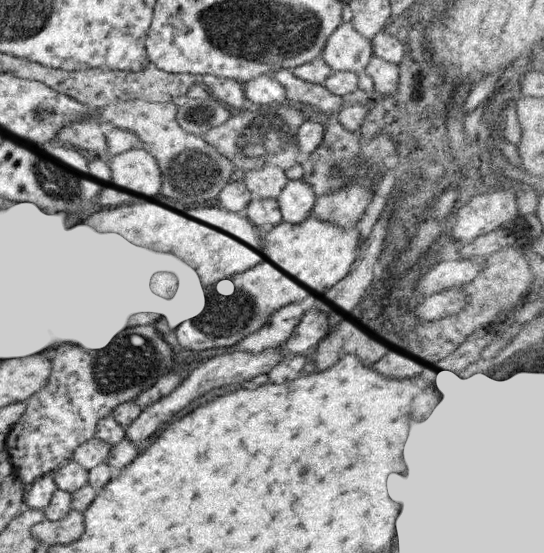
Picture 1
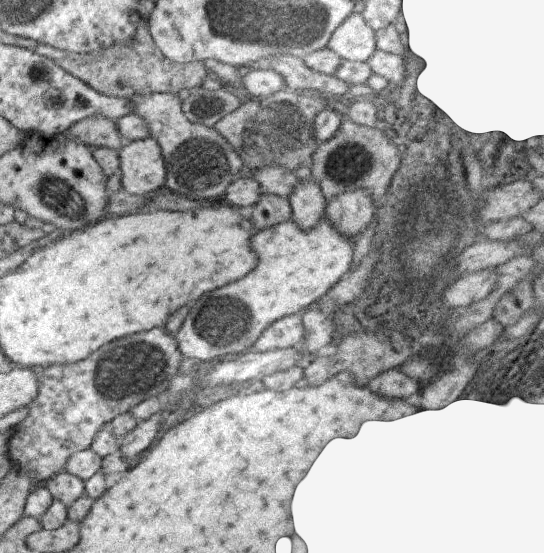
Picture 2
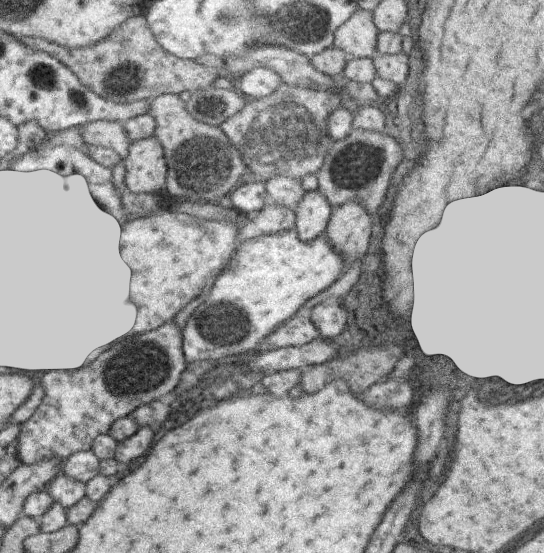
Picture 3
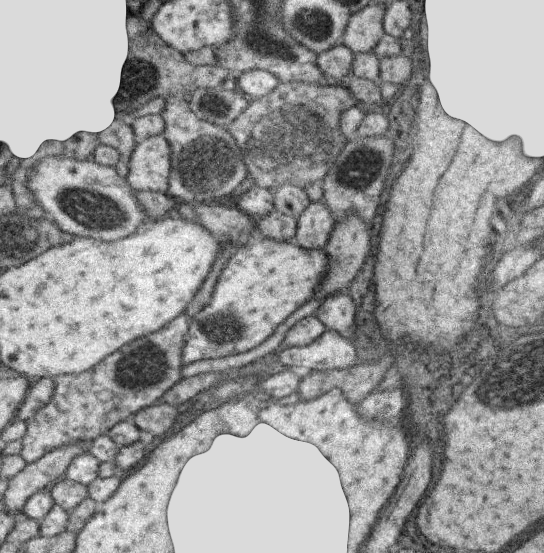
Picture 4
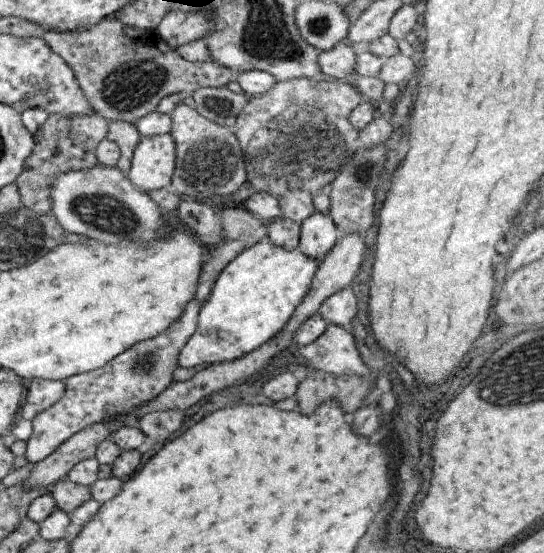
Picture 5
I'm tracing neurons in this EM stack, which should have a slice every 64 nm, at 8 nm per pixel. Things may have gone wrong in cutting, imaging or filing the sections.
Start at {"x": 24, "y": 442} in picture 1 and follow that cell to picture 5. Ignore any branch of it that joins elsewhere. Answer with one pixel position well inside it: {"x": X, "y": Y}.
{"x": 135, "y": 377}

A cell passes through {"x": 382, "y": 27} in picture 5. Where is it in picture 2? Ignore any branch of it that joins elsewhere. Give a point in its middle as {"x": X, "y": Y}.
{"x": 354, "y": 40}

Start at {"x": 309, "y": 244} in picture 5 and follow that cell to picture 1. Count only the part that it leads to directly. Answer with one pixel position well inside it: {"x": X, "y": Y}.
{"x": 296, "y": 200}

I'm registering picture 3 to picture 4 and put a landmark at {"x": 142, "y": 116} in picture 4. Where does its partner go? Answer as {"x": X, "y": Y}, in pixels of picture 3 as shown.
{"x": 142, "y": 116}

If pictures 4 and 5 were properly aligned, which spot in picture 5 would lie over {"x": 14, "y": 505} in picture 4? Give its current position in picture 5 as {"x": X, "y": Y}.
{"x": 14, "y": 505}

